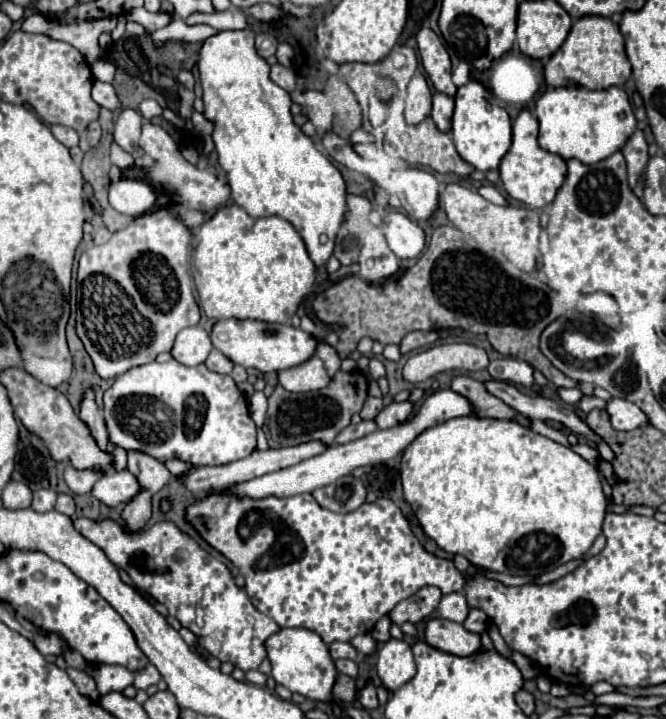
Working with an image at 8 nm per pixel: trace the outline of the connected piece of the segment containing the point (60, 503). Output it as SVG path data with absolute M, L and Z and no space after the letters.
M59 494L57 502L55 502L55 510L63 512L67 516L73 516L75 514L75 502L73 502L73 498L69 494Z

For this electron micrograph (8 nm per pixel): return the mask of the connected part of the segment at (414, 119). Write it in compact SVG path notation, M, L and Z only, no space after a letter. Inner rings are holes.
M417 72L409 86L407 86L407 98L405 98L405 122L407 124L419 124L425 118L431 116L431 90L427 84L427 78L423 72Z

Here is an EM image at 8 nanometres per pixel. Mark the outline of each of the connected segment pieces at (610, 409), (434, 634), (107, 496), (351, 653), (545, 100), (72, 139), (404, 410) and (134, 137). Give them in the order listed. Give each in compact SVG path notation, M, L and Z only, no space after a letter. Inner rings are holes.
M611 398L607 402L605 410L607 410L607 414L611 418L611 426L615 430L635 430L635 428L647 424L645 414L633 402L627 402L621 398Z
M429 618L425 622L425 642L455 656L469 656L481 648L479 634L473 634L465 630L463 624L445 618Z
M121 470L121 472L111 472L111 474L101 476L95 482L91 496L107 504L109 508L113 508L117 504L131 500L137 492L139 492L139 484L135 476L129 470Z
M333 642L333 644L329 646L329 650L331 650L333 660L339 660L339 658L351 658L351 660L357 660L357 654L359 654L349 642Z
M617 86L605 90L555 88L539 96L535 110L539 118L539 146L559 154L563 160L575 158L583 164L595 164L609 158L623 148L637 128L629 98L625 90Z
M51 126L51 132L53 132L53 136L61 142L61 144L65 144L67 148L71 148L71 146L77 146L79 144L79 134L75 132L75 130L71 130L69 126Z
M391 402L387 404L375 418L377 428L391 428L397 424L403 424L411 414L413 404L411 402Z
M135 108L121 110L121 114L115 120L115 132L113 132L115 142L123 150L133 152L137 148L137 144L139 144L139 136L141 136L143 122L145 122L145 118L141 116L139 110L135 110Z

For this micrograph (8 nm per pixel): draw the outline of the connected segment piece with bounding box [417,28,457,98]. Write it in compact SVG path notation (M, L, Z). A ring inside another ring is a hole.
M423 28L417 34L417 44L419 44L423 68L429 74L435 90L453 98L457 86L451 82L451 60L449 60L447 50L439 42L437 34L431 32L429 28Z

